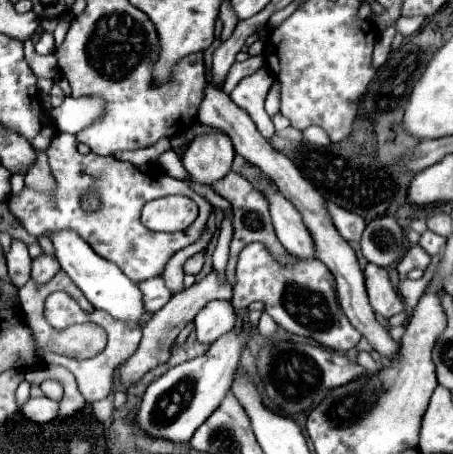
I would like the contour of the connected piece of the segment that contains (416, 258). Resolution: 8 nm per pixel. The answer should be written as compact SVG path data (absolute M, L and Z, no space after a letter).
M412 244L408 250L406 250L406 254L402 256L402 260L398 262L398 272L400 274L408 274L410 270L414 270L414 268L426 268L430 264L430 256L420 248L420 246L416 246L416 244Z

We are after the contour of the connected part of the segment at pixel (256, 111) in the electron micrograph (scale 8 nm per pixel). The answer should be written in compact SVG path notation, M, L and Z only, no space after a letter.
M263 67L251 76L244 78L230 94L232 102L248 112L248 116L254 120L258 132L266 140L270 140L276 134L272 118L264 110L264 100L266 100L268 90L274 81L274 74L268 67Z

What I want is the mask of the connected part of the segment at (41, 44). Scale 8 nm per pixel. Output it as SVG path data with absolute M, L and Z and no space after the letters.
M44 32L44 34L40 36L40 40L34 44L34 50L36 50L38 54L42 54L42 56L52 54L52 52L54 52L54 36L48 34L48 32Z

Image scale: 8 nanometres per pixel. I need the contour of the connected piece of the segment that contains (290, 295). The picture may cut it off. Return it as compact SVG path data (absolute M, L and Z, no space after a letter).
M256 242L240 252L236 280L231 300L236 310L244 310L254 300L262 300L266 304L264 310L274 318L278 326L292 334L314 338L326 348L340 352L354 348L362 338L362 334L342 312L336 294L336 280L320 260L298 260L298 264L286 270L270 256L262 244Z

